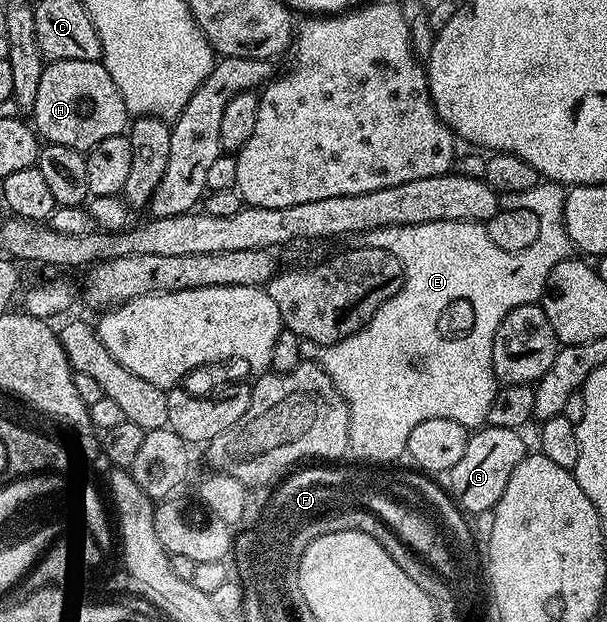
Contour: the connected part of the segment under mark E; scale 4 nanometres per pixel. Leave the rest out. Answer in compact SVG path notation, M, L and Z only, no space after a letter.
M542 181L536 188L537 195L538 204L533 204L532 210L540 221L540 233L536 237L536 241L532 241L532 245L528 245L528 249L523 251L500 249L500 245L496 245L496 241L492 241L492 237L483 224L469 223L468 221L428 221L424 225L377 227L371 231L361 232L360 239L365 246L388 249L402 262L402 288L388 301L384 301L380 305L380 309L376 309L376 313L361 331L335 343L319 346L316 362L319 367L324 369L324 373L328 373L328 377L332 377L335 389L346 398L346 404L350 407L350 420L354 423L354 427L386 427L386 435L398 435L398 447L394 447L394 456L398 460L406 455L408 433L412 433L412 429L416 429L416 425L420 425L420 421L428 421L432 417L444 417L448 421L460 421L460 425L464 425L468 429L481 429L487 426L488 409L492 409L492 401L500 386L498 380L494 378L492 369L492 345L496 337L496 329L500 329L500 321L504 321L504 317L513 307L519 307L525 303L538 303L542 298L542 292L546 289L548 273L552 273L556 264L571 258L572 255L572 244L562 220L566 191L559 184Z

